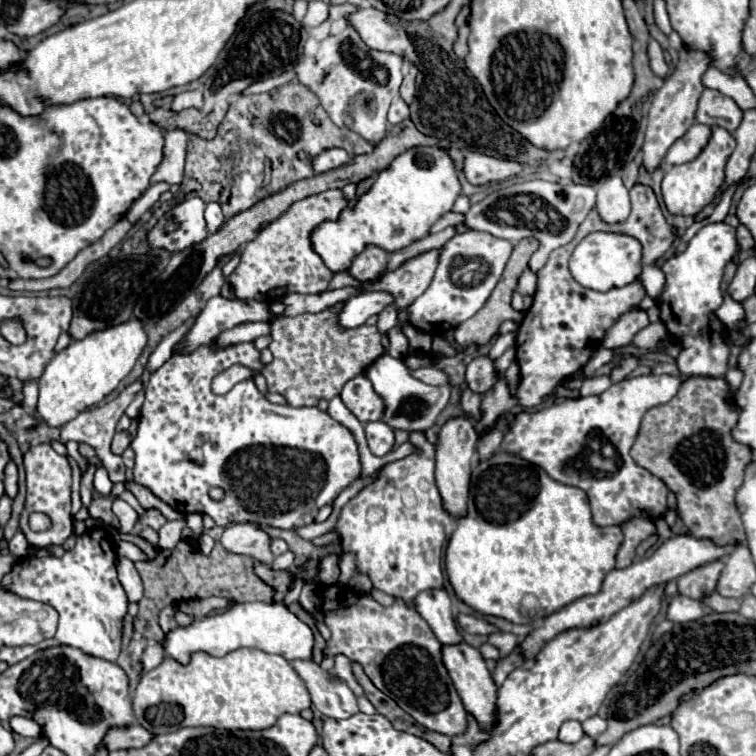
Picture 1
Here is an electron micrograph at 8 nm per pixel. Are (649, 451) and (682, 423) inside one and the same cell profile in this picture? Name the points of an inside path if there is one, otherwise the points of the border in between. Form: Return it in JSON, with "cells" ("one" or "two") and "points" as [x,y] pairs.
{"cells":"one","points":[[651,452]]}

